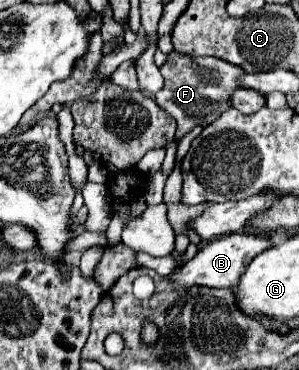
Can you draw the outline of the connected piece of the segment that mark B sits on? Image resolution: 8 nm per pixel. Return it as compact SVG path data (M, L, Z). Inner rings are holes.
M230 233L216 241L210 241L198 253L182 267L182 271L172 273L170 279L174 281L174 287L192 287L192 285L204 285L204 287L236 287L238 279L244 275L248 263L260 255L262 251L270 249L274 243L268 235L252 235L252 233Z

